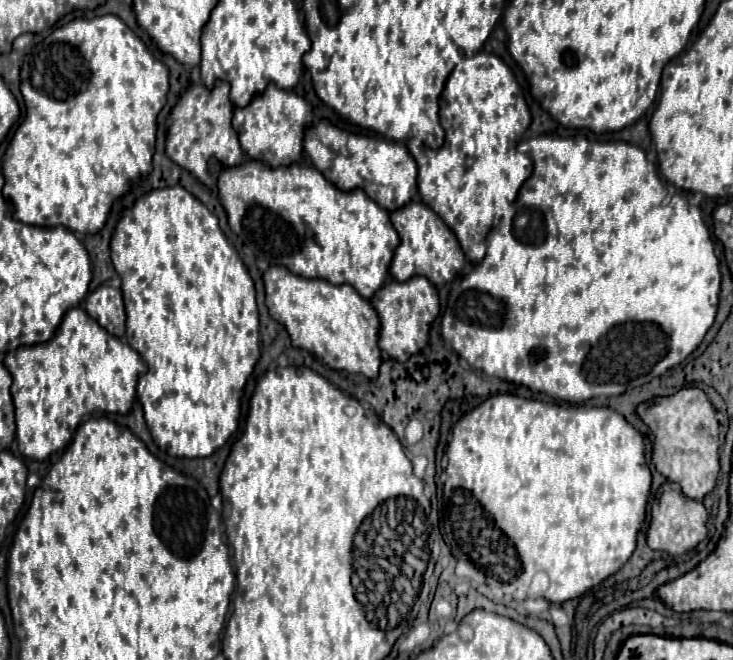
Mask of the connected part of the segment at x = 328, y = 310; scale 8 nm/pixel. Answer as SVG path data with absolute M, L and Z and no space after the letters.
M269 266L263 274L263 282L265 282L265 304L269 308L269 314L287 328L293 340L293 346L309 350L311 354L315 354L319 360L323 360L327 366L335 370L363 374L365 378L377 376L379 366L381 366L381 352L377 346L377 338L379 338L377 312L373 310L371 302L359 296L351 284L335 286L321 278L311 280L311 278L295 276L285 266Z

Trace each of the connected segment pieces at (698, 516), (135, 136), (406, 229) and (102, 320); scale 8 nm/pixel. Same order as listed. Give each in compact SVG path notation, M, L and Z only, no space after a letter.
M671 480L661 484L661 496L651 506L651 522L647 528L647 544L653 550L661 550L667 554L685 554L695 548L707 536L707 510L699 500L689 500L679 484Z
M105 14L105 16L95 16L95 18L75 18L75 20L67 22L65 26L55 28L49 36L45 36L37 46L31 48L31 52L23 60L23 66L27 68L27 76L21 76L25 118L17 126L7 150L3 154L3 162L1 162L3 164L3 178L5 178L3 196L13 210L13 218L17 214L17 220L21 220L25 224L49 226L49 228L51 226L67 226L73 232L93 234L99 228L103 228L113 202L119 196L129 192L129 184L151 172L151 158L153 158L153 150L155 150L155 118L157 118L159 110L165 106L165 98L167 98L167 90L169 90L169 82L167 82L169 70L163 62L155 60L147 52L143 40L131 28L127 28L127 24L115 14Z
M413 200L401 206L399 210L391 212L389 220L399 234L399 246L395 248L393 260L389 264L389 274L393 272L391 276L395 276L395 280L405 282L411 276L425 276L433 284L443 284L453 280L463 270L465 256L457 238L453 236L451 228L429 206L419 200Z
M99 286L85 300L85 310L93 316L109 334L125 334L125 304L121 290L115 286Z

